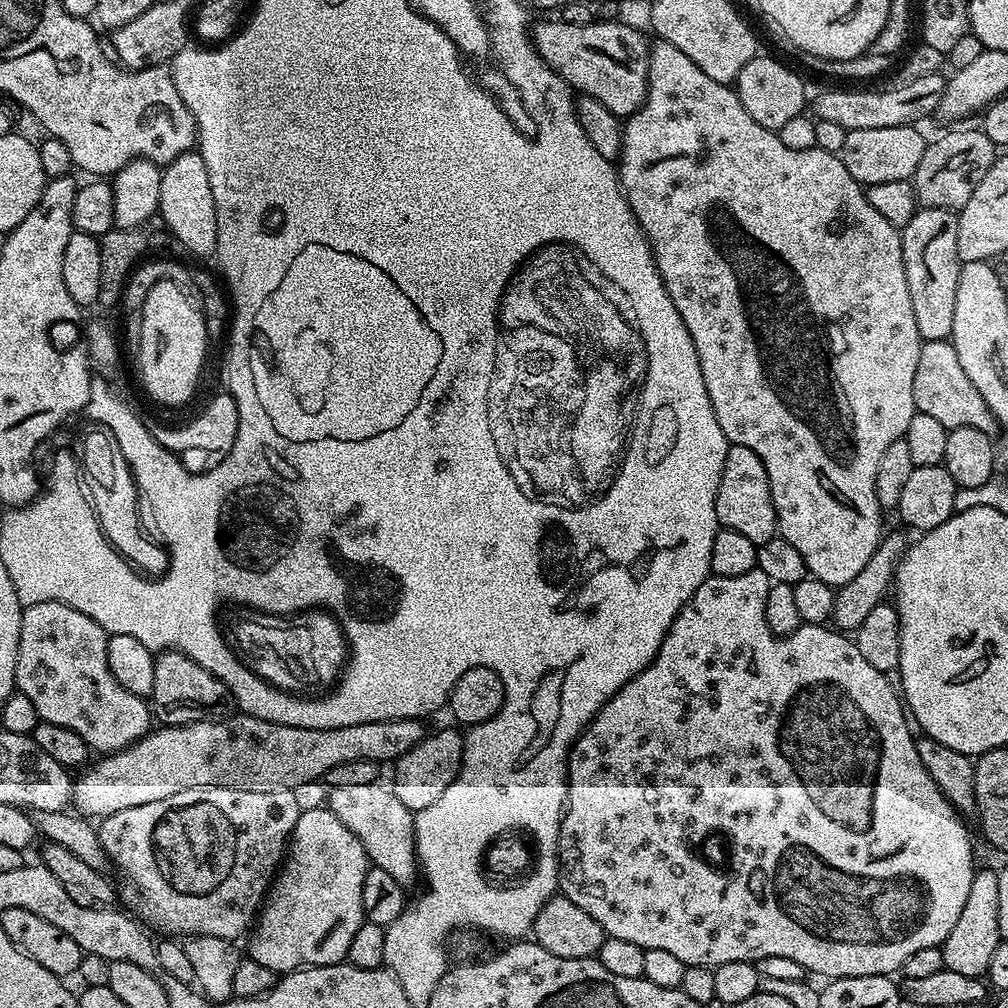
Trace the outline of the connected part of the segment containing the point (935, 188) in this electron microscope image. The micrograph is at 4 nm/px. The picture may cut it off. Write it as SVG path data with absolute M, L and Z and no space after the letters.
M983 129L952 130L925 145L922 160L913 176L913 195L923 208L950 209L958 212L970 200L975 183L986 176L998 155Z

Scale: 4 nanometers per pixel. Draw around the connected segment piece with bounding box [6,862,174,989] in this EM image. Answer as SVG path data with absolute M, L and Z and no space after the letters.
M26 862L18 866L18 870L9 870L6 873L6 903L11 908L30 910L30 914L46 918L46 922L58 926L62 934L74 938L81 953L97 955L111 962L134 962L136 966L142 966L142 970L150 970L160 977L164 988L173 987L174 981L170 978L170 974L166 974L158 962L157 941L148 937L149 929L139 919L133 918L127 911L116 906L102 908L78 906L78 902L74 902L74 898L66 894L62 882L58 882L58 878L50 874L44 863Z

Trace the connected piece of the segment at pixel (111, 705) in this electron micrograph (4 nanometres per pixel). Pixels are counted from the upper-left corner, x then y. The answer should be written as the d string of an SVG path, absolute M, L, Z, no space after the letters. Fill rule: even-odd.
M62 602L29 604L22 611L18 638L15 691L34 702L41 720L74 730L96 754L111 754L130 747L153 727L149 701L130 694L110 674L106 658L109 635L94 618Z

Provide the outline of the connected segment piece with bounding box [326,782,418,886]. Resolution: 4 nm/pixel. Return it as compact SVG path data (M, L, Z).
M377 782L370 786L344 786L331 789L327 793L326 806L339 818L344 826L362 842L369 861L375 867L387 870L398 882L405 886L418 876L418 861L416 859L416 818L413 812L406 806L402 806L398 794L392 792L387 783Z

